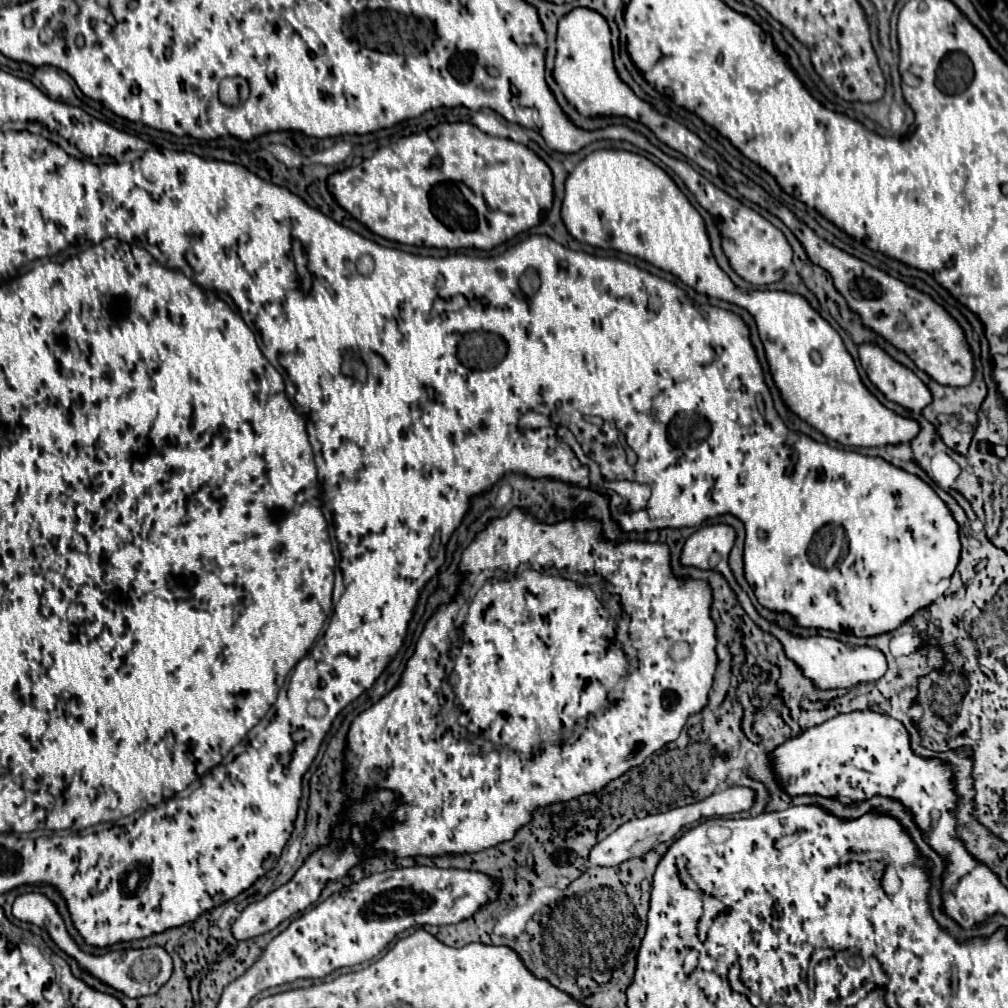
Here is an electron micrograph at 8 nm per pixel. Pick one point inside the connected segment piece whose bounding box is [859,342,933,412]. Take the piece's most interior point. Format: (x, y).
(901, 385)

